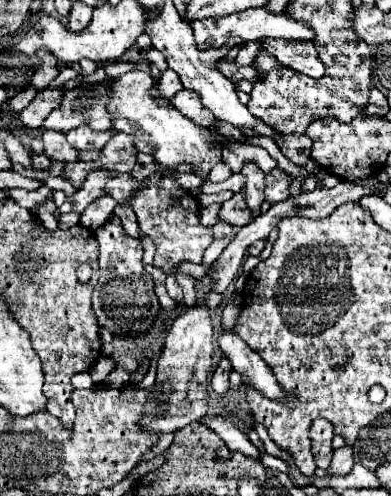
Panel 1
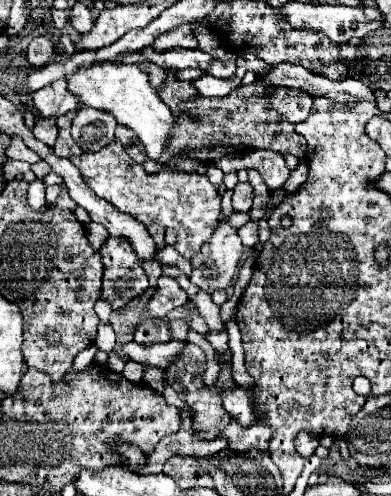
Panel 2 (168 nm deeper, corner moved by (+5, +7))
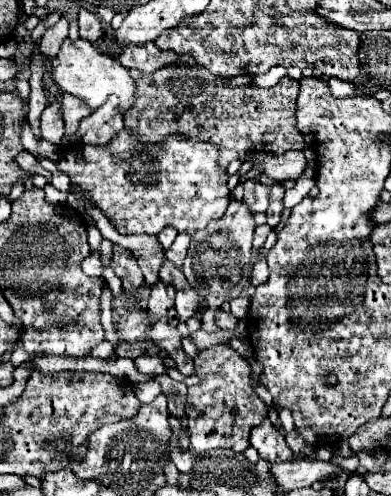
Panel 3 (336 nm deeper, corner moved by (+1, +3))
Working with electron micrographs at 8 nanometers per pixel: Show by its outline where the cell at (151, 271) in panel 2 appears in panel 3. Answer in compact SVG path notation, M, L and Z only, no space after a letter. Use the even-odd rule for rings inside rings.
M80 191L75 193L75 196L82 200L87 208L87 212L93 216L95 220L95 226L99 228L99 232L109 238L113 244L119 244L127 250L133 252L133 256L137 258L137 264L143 272L143 278L145 278L145 284L147 286L153 286L159 278L159 268L163 266L165 262L165 250L163 246L159 244L157 236L147 236L147 234L133 234L133 236L121 236L119 232L115 232L109 224L109 220L105 220L103 214L99 214L97 207L91 205L88 196Z

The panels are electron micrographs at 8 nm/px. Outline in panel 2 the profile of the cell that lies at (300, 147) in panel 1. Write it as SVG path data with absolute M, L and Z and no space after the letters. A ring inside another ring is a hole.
M167 74L167 82L159 90L159 96L175 114L177 126L173 128L173 140L169 142L171 148L163 152L159 162L171 156L187 156L199 162L213 162L241 148L271 148L277 152L281 150L281 154L303 158L307 152L305 138L295 132L293 124L281 120L273 108L267 108L267 100L263 98L265 92L267 84L255 80L249 86L237 86L223 98L207 98L201 96L191 86L191 82L181 82L175 76ZM209 118L213 122L207 122Z

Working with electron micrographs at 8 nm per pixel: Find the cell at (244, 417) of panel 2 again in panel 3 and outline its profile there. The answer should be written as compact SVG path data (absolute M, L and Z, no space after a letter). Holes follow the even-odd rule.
M263 420L259 424L259 428L253 428L251 446L269 464L273 464L273 462L291 462L293 460L293 452L287 446L283 434L269 420Z

